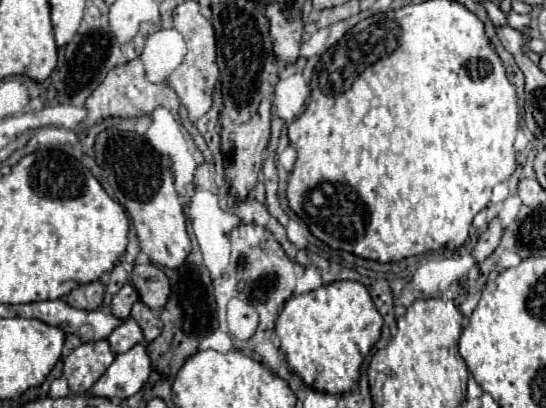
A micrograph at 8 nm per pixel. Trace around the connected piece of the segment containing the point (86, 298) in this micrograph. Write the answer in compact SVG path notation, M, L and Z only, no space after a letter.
M92 281L86 285L80 285L68 293L68 305L76 309L98 309L104 299L104 285L102 281Z

